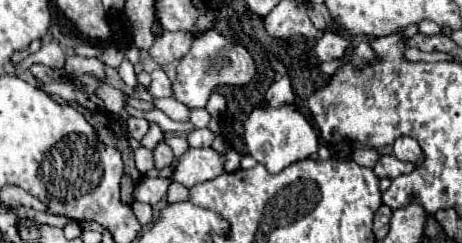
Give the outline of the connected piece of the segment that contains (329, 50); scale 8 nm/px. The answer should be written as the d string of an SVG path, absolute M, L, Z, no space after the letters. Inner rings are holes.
M325 31L325 35L313 47L313 55L319 61L331 61L331 59L343 57L349 47L351 47L351 41L345 35L337 33L337 31Z

